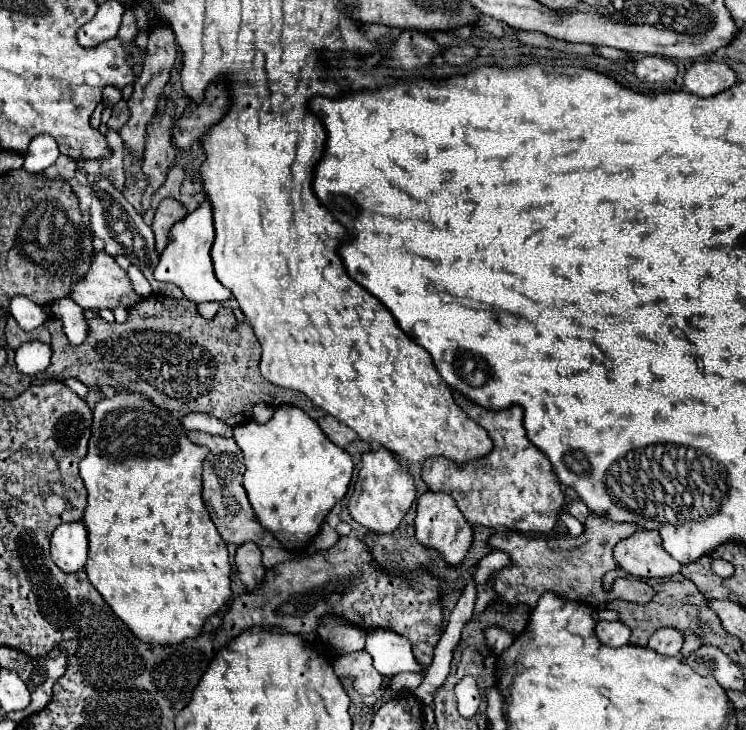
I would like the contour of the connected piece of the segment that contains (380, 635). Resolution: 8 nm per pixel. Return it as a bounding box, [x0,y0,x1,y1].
[366,631,426,677]

